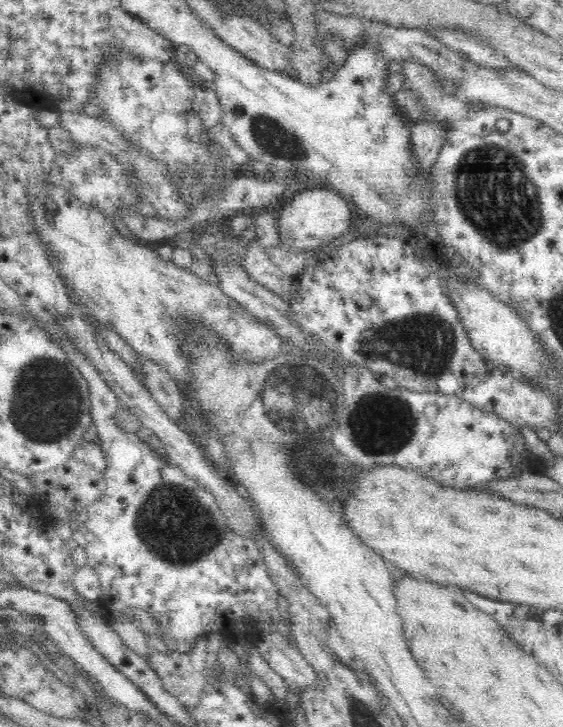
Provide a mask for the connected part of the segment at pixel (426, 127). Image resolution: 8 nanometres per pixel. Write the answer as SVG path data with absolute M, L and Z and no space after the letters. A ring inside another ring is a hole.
M440 122L412 123L410 127L411 151L419 166L419 174L424 174L424 172L429 172L437 161L439 150L443 147L446 133L450 128Z

